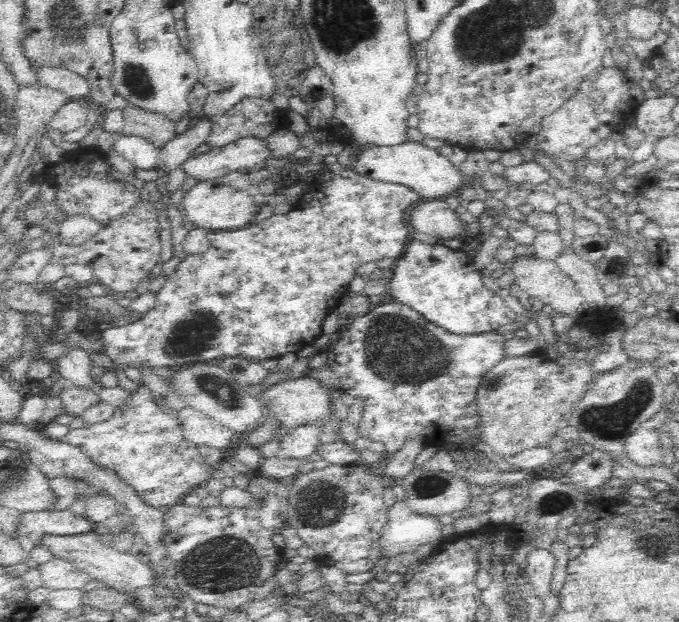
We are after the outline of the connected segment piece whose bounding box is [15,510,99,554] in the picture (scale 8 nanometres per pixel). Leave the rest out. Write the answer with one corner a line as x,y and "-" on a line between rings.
70,510
64,512
26,512
22,513
19,533
15,536
26,554
37,545
37,537
56,536
72,537
84,536
98,531
92,523
85,520
80,513
73,513

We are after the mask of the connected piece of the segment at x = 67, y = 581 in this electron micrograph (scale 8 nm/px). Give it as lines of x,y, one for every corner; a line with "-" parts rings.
60,558
51,559
46,564
38,565
39,577
42,580
43,591
70,590
82,588
86,584
86,574
80,571
76,564

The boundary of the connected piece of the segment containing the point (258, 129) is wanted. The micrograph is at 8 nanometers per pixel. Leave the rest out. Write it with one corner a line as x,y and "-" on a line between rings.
260,97
240,99
234,107
214,119
207,144
223,148
246,136
266,139
273,130
288,127
288,111

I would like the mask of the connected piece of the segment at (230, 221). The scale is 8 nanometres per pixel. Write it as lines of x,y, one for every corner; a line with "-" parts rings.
222,177
208,180
198,180
184,193
180,202
180,213
184,220
188,221
194,228
198,227
212,231
235,231
244,228
254,222
259,207
252,201
247,191
236,192
222,180

